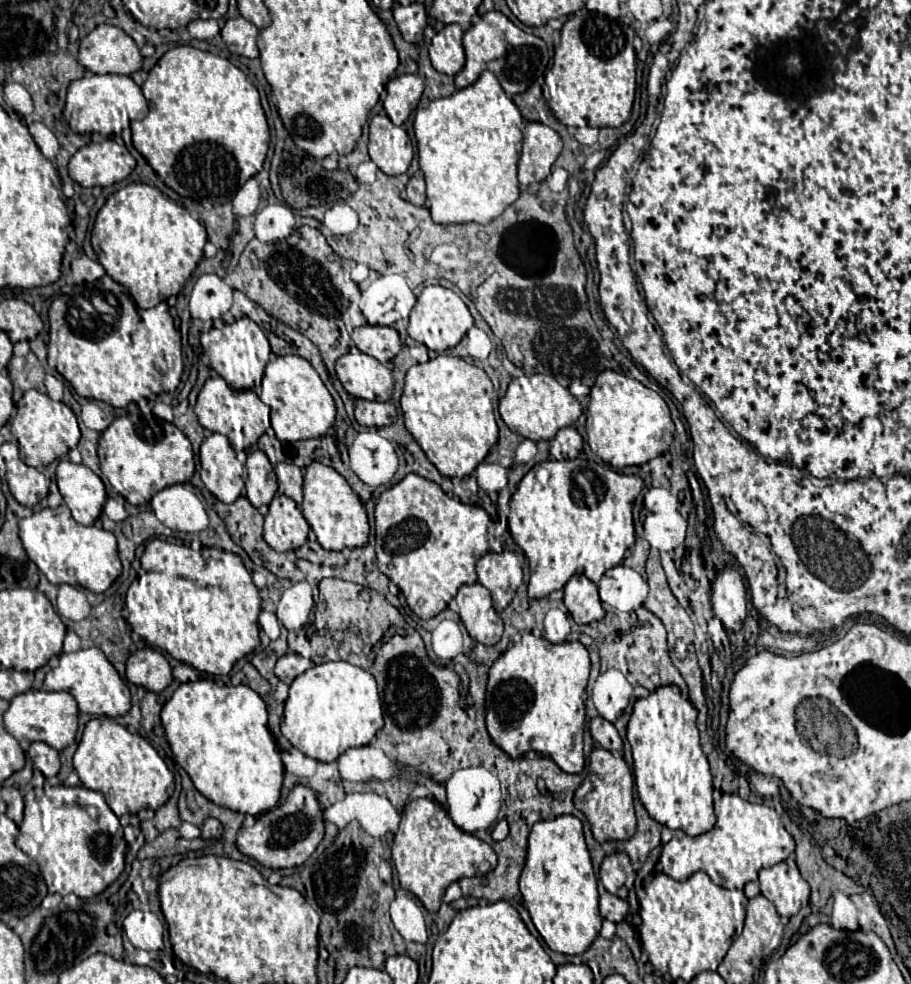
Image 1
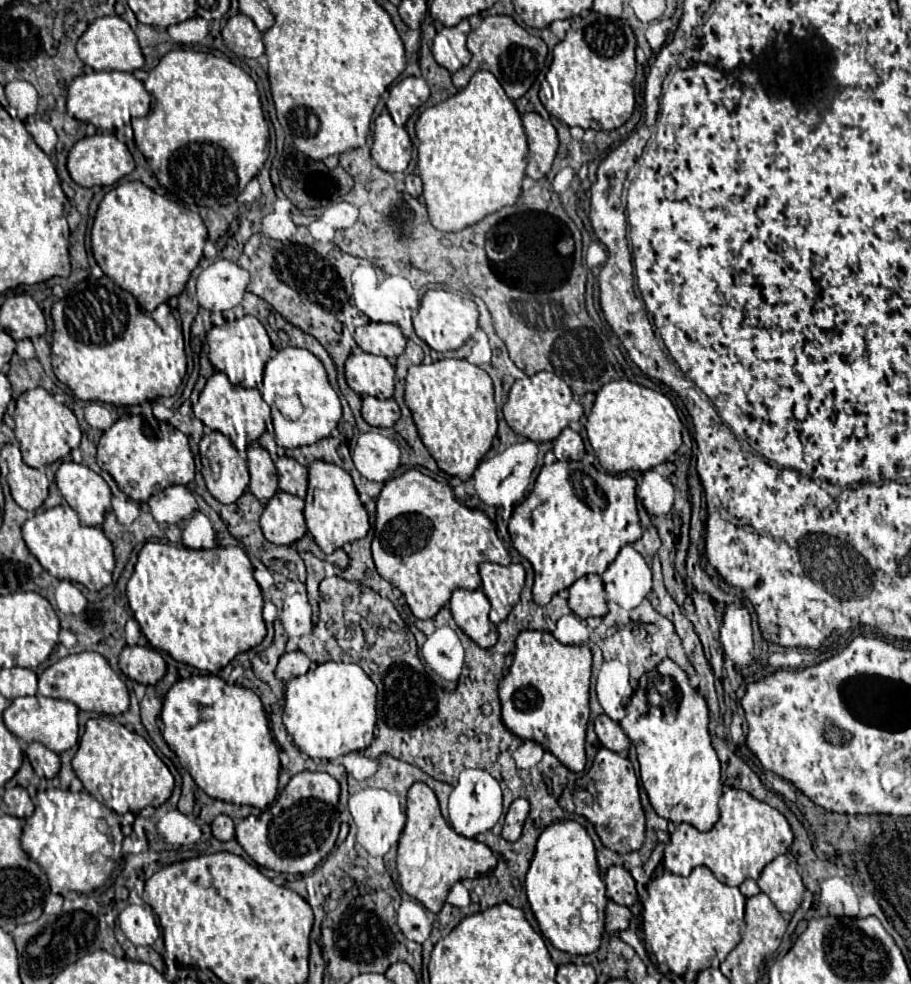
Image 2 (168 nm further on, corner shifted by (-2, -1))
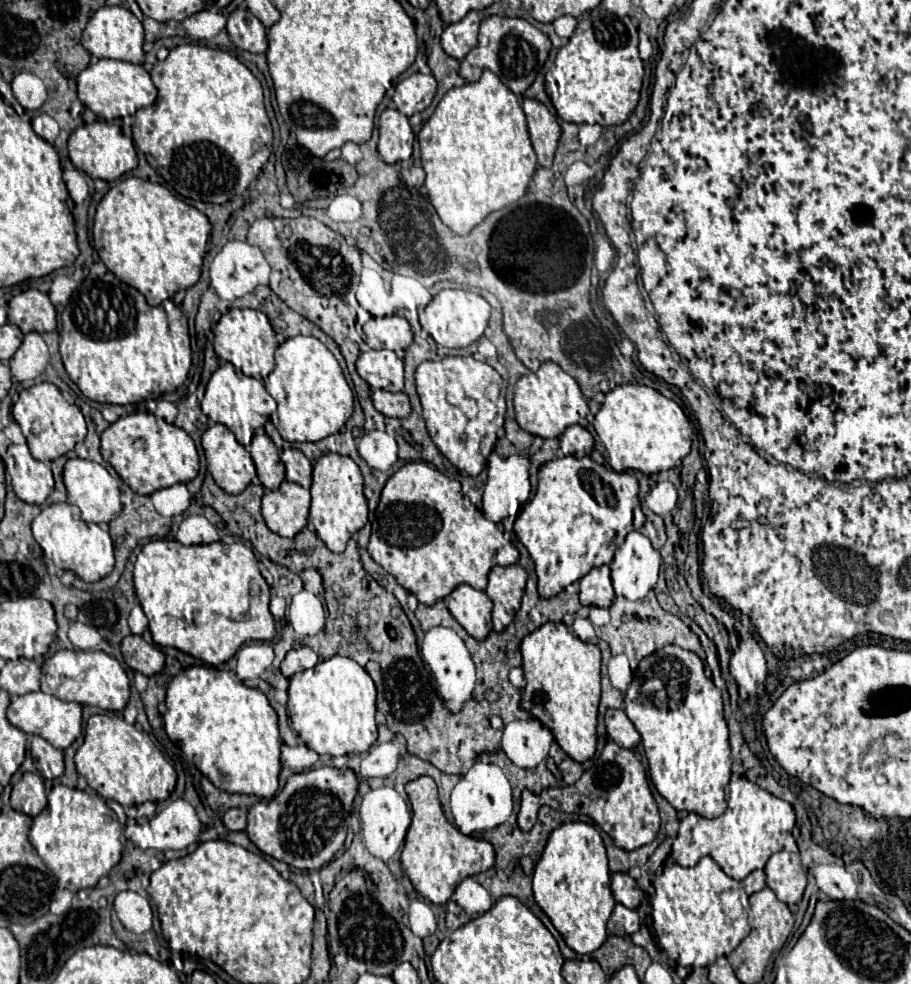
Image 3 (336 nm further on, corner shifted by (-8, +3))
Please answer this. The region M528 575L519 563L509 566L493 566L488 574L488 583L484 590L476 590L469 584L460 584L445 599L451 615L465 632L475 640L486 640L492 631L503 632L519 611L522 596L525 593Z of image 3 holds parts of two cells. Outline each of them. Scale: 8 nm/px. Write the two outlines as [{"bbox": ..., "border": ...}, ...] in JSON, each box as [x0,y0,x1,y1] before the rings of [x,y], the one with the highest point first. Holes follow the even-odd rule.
[{"bbox":[485,563,528,632],"border":[[[519,563],[493,566],[485,593],[493,602],[493,631],[503,632],[519,611],[528,575]]]},{"bbox":[445,584,493,640],"border":[[[460,584],[445,599],[451,615],[475,640],[486,640],[493,631],[493,602],[484,590]]]}]

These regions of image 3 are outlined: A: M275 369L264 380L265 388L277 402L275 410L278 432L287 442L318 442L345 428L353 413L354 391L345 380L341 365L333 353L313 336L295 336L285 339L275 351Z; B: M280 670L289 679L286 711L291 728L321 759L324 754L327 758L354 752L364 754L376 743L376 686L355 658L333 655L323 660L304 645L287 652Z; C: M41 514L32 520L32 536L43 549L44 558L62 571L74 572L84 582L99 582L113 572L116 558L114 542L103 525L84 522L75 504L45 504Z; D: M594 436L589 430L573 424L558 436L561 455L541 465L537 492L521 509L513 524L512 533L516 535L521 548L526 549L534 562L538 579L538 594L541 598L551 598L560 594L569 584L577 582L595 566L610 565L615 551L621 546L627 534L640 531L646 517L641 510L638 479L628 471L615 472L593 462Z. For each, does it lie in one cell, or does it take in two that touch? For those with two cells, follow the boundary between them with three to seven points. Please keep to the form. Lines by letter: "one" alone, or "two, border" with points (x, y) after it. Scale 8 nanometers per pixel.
A: one
B: two, border (320, 659), (314, 666), (297, 671), (290, 679)
C: one
D: two, border (561, 455), (574, 455), (576, 457), (592, 456)

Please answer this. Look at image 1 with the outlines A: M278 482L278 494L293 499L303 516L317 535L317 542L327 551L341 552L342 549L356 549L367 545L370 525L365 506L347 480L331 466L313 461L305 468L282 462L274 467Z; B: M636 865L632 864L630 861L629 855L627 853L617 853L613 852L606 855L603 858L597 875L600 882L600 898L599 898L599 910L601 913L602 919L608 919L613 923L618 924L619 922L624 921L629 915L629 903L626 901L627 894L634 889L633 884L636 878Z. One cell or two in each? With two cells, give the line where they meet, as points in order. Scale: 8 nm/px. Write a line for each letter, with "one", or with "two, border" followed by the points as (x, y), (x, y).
A: two, border (303, 469), (302, 488), (300, 506)
B: two, border (603, 890), (608, 890), (625, 899)

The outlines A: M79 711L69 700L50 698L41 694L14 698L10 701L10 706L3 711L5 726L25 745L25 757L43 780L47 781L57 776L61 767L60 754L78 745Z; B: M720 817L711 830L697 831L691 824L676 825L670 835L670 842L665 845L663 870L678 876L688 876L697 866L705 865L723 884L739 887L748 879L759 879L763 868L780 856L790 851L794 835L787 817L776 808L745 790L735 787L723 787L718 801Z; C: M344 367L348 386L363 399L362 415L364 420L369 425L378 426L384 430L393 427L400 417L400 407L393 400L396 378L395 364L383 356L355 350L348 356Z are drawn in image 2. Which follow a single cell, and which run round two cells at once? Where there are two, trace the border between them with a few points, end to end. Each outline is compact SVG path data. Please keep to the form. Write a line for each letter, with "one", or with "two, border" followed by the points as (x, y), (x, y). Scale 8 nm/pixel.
A: two, border (25, 746), (31, 741), (38, 741), (59, 755)
B: one
C: two, border (362, 397), (367, 394), (379, 398), (392, 399)

